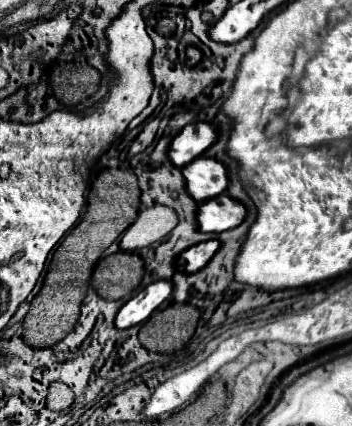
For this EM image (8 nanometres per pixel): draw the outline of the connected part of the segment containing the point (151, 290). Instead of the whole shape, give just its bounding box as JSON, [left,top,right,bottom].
[115,280,173,330]

